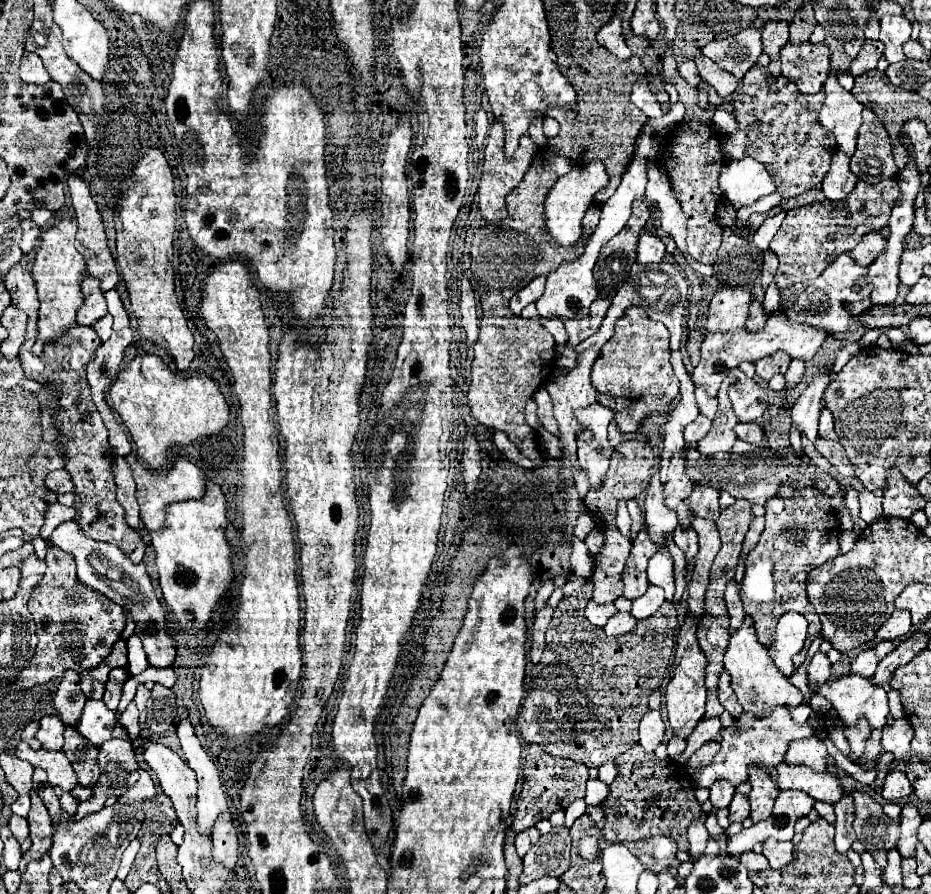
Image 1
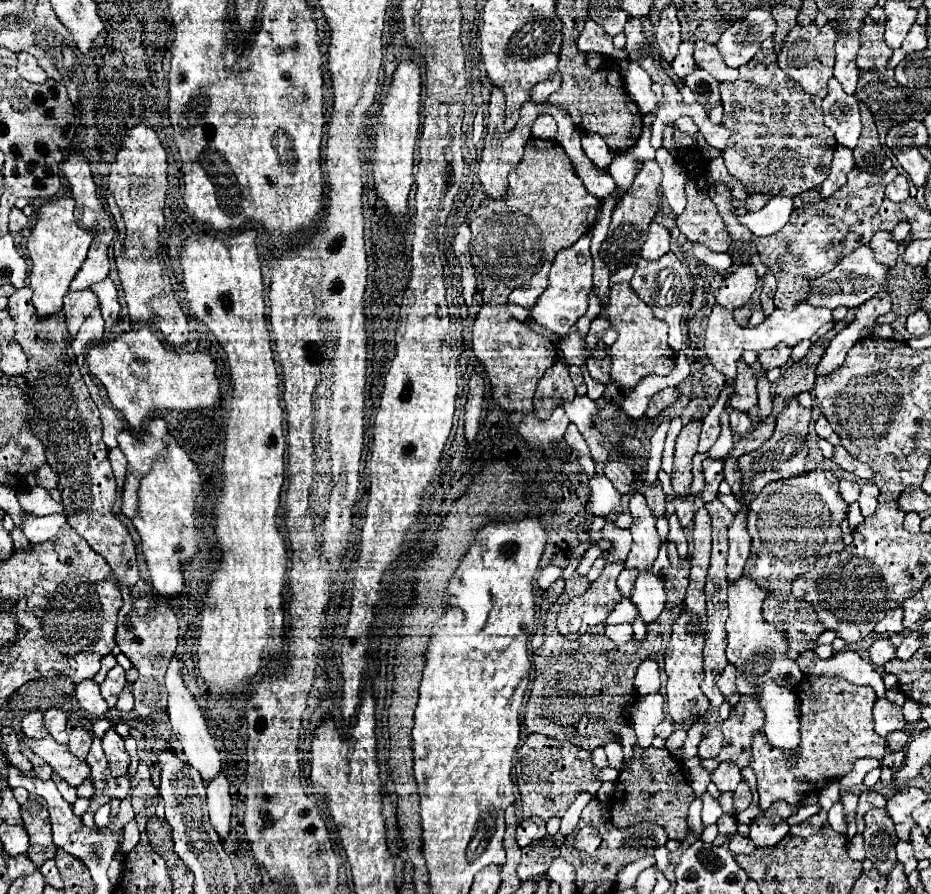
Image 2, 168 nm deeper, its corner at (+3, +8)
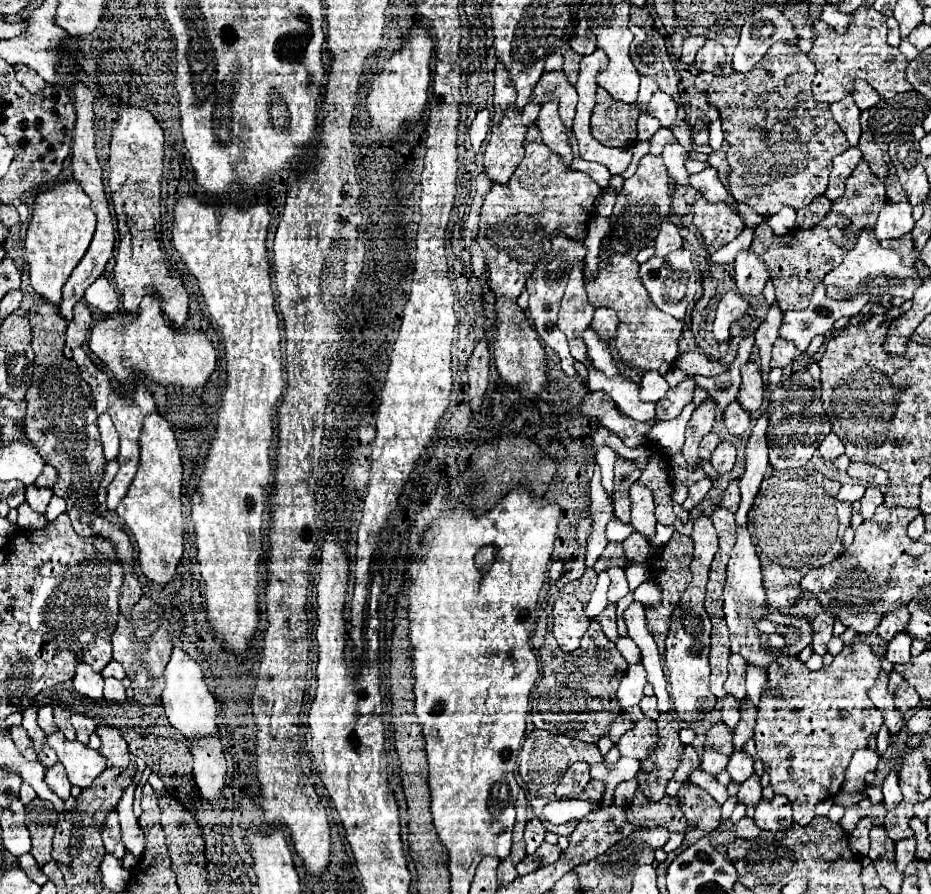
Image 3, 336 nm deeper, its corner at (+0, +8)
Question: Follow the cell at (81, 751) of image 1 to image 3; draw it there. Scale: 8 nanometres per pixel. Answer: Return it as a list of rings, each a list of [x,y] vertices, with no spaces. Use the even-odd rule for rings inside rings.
[[[73,714],[71,716],[71,724],[73,724],[75,732],[77,732],[77,740],[81,744],[89,744],[89,734],[97,728],[95,722],[93,722],[93,718],[87,718],[83,714]]]

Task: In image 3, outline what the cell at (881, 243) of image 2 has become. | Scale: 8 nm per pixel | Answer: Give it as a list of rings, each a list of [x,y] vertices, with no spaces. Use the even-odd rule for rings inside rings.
[[[905,234],[905,236],[895,238],[895,240],[883,240],[881,246],[899,252],[901,258],[903,258],[903,264],[905,266],[913,266],[913,262],[915,262],[915,250],[913,250],[913,238],[911,238],[911,234]]]

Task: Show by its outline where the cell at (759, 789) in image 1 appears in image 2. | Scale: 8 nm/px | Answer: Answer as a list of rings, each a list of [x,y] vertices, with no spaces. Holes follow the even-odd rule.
[[[804,676],[796,686],[796,696],[800,700],[800,744],[796,748],[796,764],[790,764],[788,754],[772,746],[764,732],[756,732],[752,740],[750,766],[758,778],[760,810],[768,810],[768,806],[778,800],[798,808],[802,798],[808,794],[820,794],[828,782],[848,774],[854,760],[864,756],[882,760],[884,756],[886,742],[876,734],[872,720],[876,696],[870,686],[856,686],[840,678]]]

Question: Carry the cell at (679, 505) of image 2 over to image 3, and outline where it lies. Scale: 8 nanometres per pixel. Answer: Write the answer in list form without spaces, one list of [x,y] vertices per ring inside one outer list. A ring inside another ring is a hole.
[[[705,478],[705,480],[701,480],[701,482],[697,482],[697,484],[693,484],[691,488],[689,488],[689,498],[681,504],[687,512],[691,512],[705,496],[707,496],[707,492],[711,490],[711,480],[709,478]]]

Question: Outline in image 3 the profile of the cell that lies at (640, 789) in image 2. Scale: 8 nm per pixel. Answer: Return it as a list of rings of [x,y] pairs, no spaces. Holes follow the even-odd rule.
[[[639,788],[625,812],[635,826],[665,826],[671,832],[687,832],[687,820],[685,816],[681,816],[681,804],[677,804],[675,798],[651,802]]]

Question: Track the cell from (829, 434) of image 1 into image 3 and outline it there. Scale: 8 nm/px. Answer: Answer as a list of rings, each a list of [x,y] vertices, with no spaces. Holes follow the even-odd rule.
[[[829,432],[829,434],[825,436],[825,440],[823,440],[823,444],[819,446],[819,452],[821,452],[821,456],[823,456],[825,460],[835,460],[839,454],[845,452],[845,448],[843,448],[841,440],[835,436],[835,432]]]

